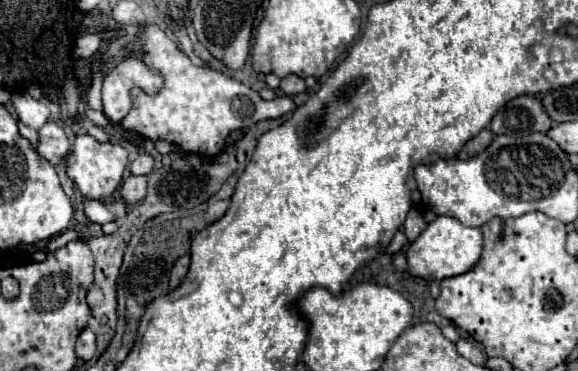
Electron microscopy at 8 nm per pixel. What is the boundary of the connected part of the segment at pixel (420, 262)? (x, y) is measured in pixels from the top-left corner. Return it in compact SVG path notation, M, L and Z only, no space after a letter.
M439 216L433 220L419 238L407 248L407 272L423 280L443 280L449 276L465 274L471 270L481 256L483 234L479 228L469 228L449 216Z

